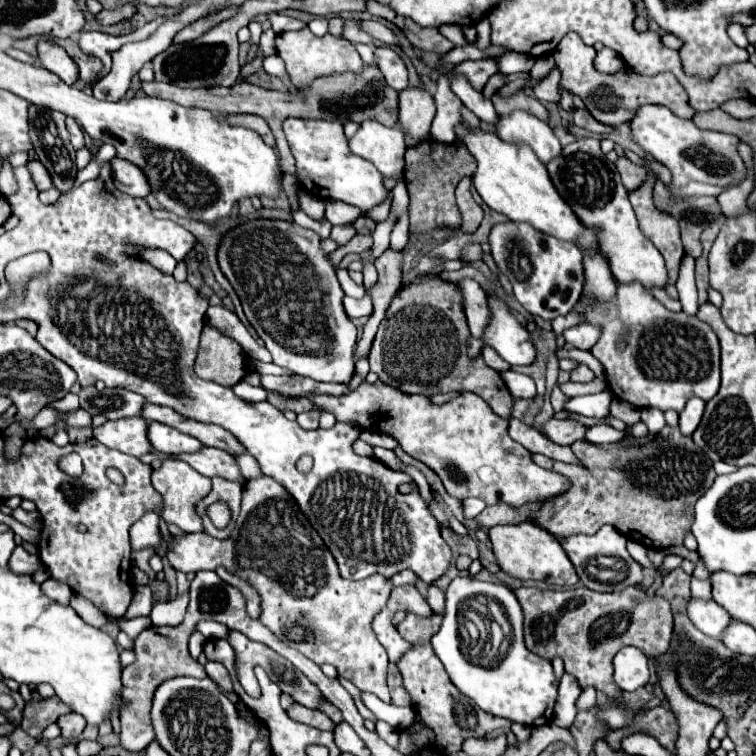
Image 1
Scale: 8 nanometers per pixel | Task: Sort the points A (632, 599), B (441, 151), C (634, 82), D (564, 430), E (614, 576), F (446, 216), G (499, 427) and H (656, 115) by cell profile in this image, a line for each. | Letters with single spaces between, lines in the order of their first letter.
A
B F
C
D
E
G
H

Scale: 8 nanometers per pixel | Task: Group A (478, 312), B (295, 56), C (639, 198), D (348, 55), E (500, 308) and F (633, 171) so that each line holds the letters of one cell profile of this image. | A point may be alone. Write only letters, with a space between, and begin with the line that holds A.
A
B D
C
E
F

